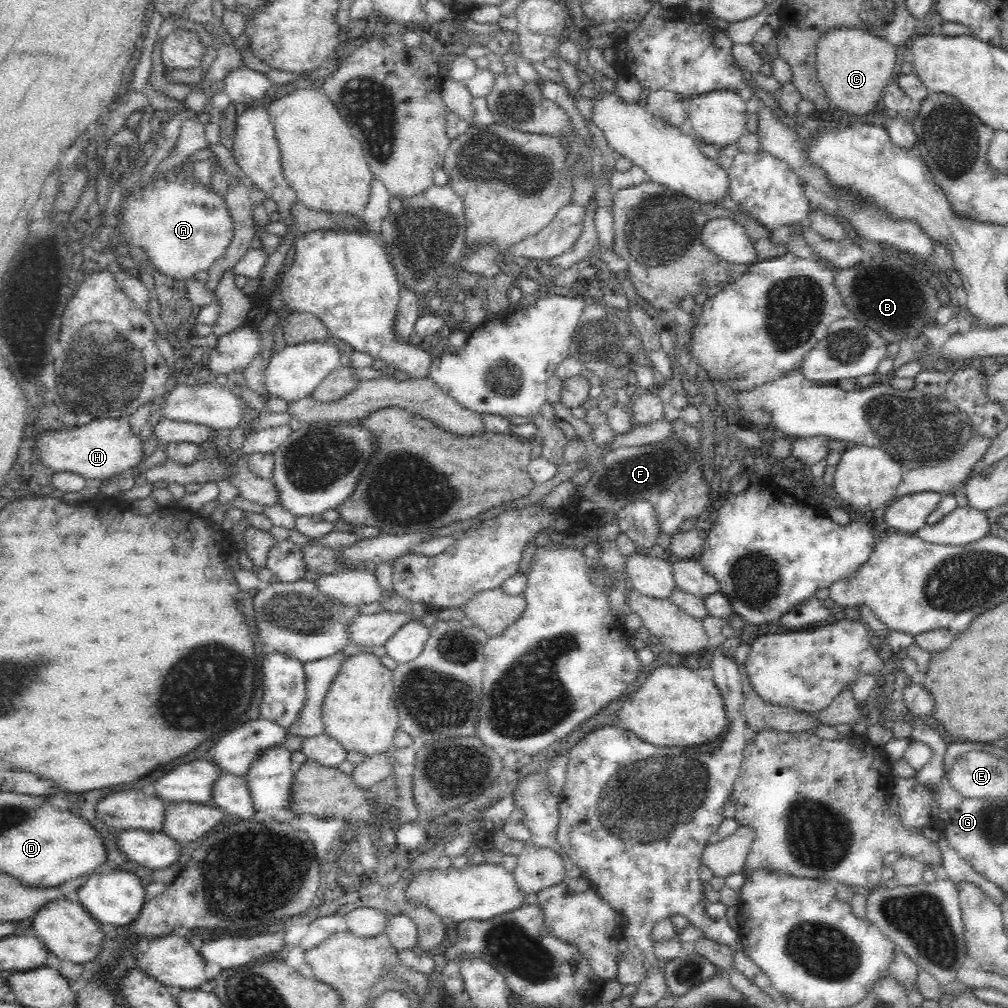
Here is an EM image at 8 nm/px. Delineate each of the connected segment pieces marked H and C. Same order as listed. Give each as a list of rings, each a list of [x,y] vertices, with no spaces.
[[[128,416],[120,419],[92,419],[83,426],[44,432],[36,440],[36,452],[40,466],[48,467],[54,472],[72,472],[87,478],[106,479],[110,476],[129,472],[143,456],[142,444],[138,435],[130,433]]]
[[[832,28],[824,32],[816,44],[816,76],[826,92],[829,107],[846,110],[850,114],[868,114],[882,98],[888,80],[895,77],[897,50],[898,46],[860,28]]]

